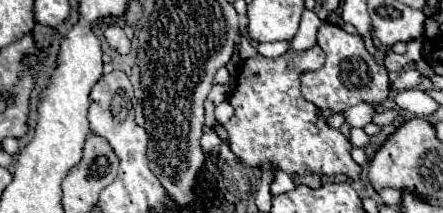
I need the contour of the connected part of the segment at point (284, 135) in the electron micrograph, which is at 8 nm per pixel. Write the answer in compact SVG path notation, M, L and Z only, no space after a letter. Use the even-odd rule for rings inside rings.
M313 45L307 51L289 51L277 59L255 55L245 61L229 97L235 115L225 123L231 151L245 165L261 167L263 163L269 163L273 171L279 167L287 175L319 173L325 177L347 175L355 181L359 179L361 165L351 159L353 145L339 129L327 125L321 109L309 103L299 87L303 71L317 71L323 63L325 51L319 45Z

